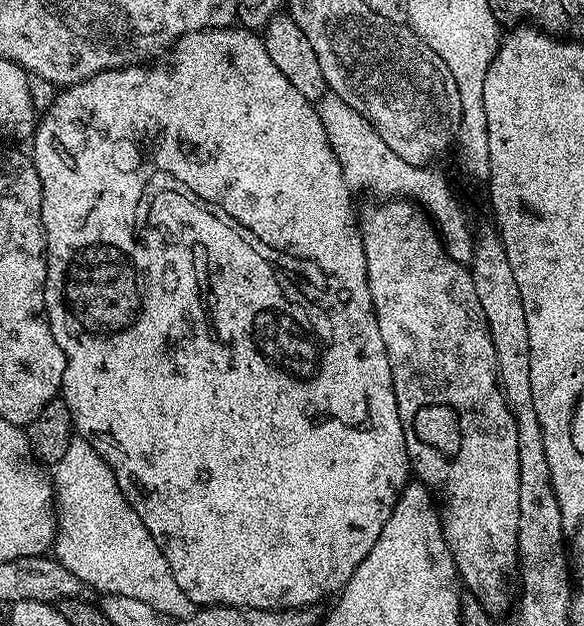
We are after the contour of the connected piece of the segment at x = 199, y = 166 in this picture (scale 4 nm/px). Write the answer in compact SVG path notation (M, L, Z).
M225 27L225 28L223 28L223 29L203 29L203 30L202 30L202 31L198 31L198 32L197 32L197 33L188 33L188 34L186 34L186 36L185 36L185 37L182 37L182 38L180 38L180 40L179 40L179 41L177 41L177 42L175 42L175 44L173 44L173 46L172 46L172 48L171 48L171 50L170 50L170 58L171 58L171 57L172 57L172 66L170 66L170 67L169 67L169 69L167 69L167 67L166 67L166 66L164 66L164 65L156 65L156 64L160 64L160 63L141 63L141 64L138 64L138 65L126 65L126 66L124 66L124 68L122 68L122 69L107 69L107 70L106 70L106 71L102 71L102 72L101 72L101 73L99 73L99 74L98 74L98 75L94 75L94 76L93 76L93 77L91 77L91 78L90 78L90 79L86 79L86 80L85 80L85 81L81 81L81 82L80 82L80 84L78 84L78 85L69 85L69 86L67 86L67 87L64 87L64 88L61 88L61 89L60 89L60 90L59 90L59 92L57 92L57 94L56 94L56 98L55 98L55 99L54 99L54 103L53 103L53 104L52 104L52 105L51 105L51 106L50 106L50 107L49 107L49 109L45 109L45 110L43 110L43 113L42 113L42 116L41 116L41 117L40 117L40 118L39 118L39 121L38 121L38 124L37 124L37 127L36 127L36 132L35 132L35 133L33 133L33 134L32 134L32 136L31 136L31 138L30 138L30 146L31 146L31 145L32 145L32 149L31 149L31 148L30 148L30 156L31 156L31 158L32 158L32 162L33 162L33 163L34 163L34 167L35 167L35 168L36 168L36 170L37 170L37 171L38 171L38 179L39 179L39 180L40 180L40 182L41 182L41 183L42 183L42 227L43 227L43 228L44 228L44 256L45 256L45 257L47 257L47 258L48 258L48 262L47 262L47 263L46 263L46 283L45 283L45 284L44 284L44 312L45 312L45 314L46 314L46 316L47 316L47 318L48 318L48 325L49 325L49 327L51 327L51 328L52 328L52 334L53 334L53 335L54 335L54 339L55 339L55 340L56 340L56 342L57 342L57 343L58 343L58 347L62 347L62 351L63 351L63 352L64 352L64 358L65 358L65 359L66 359L66 371L65 371L65 372L64 372L64 374L63 374L63 375L62 375L62 383L61 383L61 384L60 384L60 393L61 393L61 394L62 394L62 400L63 400L63 401L64 401L64 402L65 402L65 403L66 403L66 407L70 407L70 415L71 415L71 416L72 416L72 424L73 424L73 426L74 426L74 429L75 429L75 432L76 432L76 433L77 433L77 434L79 434L79 436L80 436L80 437L81 437L81 438L83 438L83 440L86 440L86 441L88 441L88 442L89 442L89 443L90 443L90 444L92 444L92 445L93 445L93 446L94 446L94 447L95 447L95 449L96 449L96 450L97 450L97 451L98 451L98 455L102 455L102 459L103 459L103 460L104 460L104 461L105 461L105 462L106 462L106 464L108 464L108 466L109 466L109 467L110 467L110 468L111 468L111 469L112 469L112 470L113 470L113 471L114 471L114 475L115 475L115 476L116 476L116 482L117 482L117 483L118 483L118 487L119 487L119 488L120 488L120 490L121 490L121 491L122 491L122 492L124 492L124 497L125 497L125 499L127 499L127 501L128 501L128 502L129 502L129 503L130 503L130 507L131 507L131 508L132 508L132 509L133 509L133 510L134 510L134 511L135 511L135 512L136 512L136 514L137 514L137 515L138 515L138 519L142 519L142 523L143 523L143 524L144 524L144 526L145 526L145 527L146 527L146 531L150 531L150 535L151 535L151 536L152 536L152 537L153 537L153 539L154 539L154 540L155 540L155 541L156 541L156 542L157 542L157 543L158 543L158 547L159 547L159 548L160 548L160 550L161 550L161 551L162 551L162 555L166 555L166 563L170 563L170 571L171 571L171 572L172 572L172 574L173 574L173 575L174 575L174 580L175 580L175 581L177 581L177 583L178 583L178 587L182 587L182 591L186 591L186 595L187 595L187 596L188 596L188 598L189 598L189 599L191 599L191 601L192 601L192 602L194 602L194 604L196 604L196 606L197 606L197 607L207 607L207 606L210 606L210 605L233 605L233 606L234 606L234 607L238 607L238 608L239 608L239 609L306 609L306 608L309 608L309 607L314 607L314 606L317 606L317 605L318 605L318 604L319 604L319 603L320 603L320 602L318 602L318 601L320 601L320 600L322 600L322 599L323 599L323 597L328 597L328 596L330 596L330 597L329 597L329 598L331 598L331 597L332 597L332 596L333 596L333 595L336 595L336 594L339 594L339 592L340 592L340 590L341 590L341 589L343 589L343 587L344 587L344 584L346 584L346 583L347 583L347 581L348 581L348 580L349 580L349 579L350 579L350 575L354 575L354 571L355 571L355 570L356 570L356 568L357 568L357 567L358 567L358 563L362 563L362 559L366 559L366 555L370 555L370 547L374 547L374 543L378 543L378 535L382 535L382 527L386 527L386 519L390 519L390 511L394 511L394 503L395 503L395 502L396 502L396 501L397 501L397 499L398 499L398 498L400 498L400 492L401 492L401 491L402 491L402 490L403 490L403 489L404 489L404 487L405 487L405 485L407 485L407 484L408 484L408 482L409 482L409 480L410 480L410 462L409 462L409 460L408 460L408 452L407 452L407 451L406 451L406 439L405 439L405 438L404 438L404 432L403 432L403 431L402 431L402 423L401 423L401 422L400 422L400 416L399 416L399 415L398 415L398 403L397 403L397 402L396 402L396 396L395 396L395 395L394 395L394 387L393 387L393 386L392 386L392 376L391 376L391 375L390 375L390 359L389 359L389 358L388 358L388 356L387 356L387 355L386 355L386 343L382 343L382 331L378 331L378 323L377 323L377 322L376 322L376 312L375 312L375 311L374 311L374 303L373 303L373 302L372 302L372 296L371 296L371 295L370 295L370 287L369 287L369 286L368 286L368 268L367 268L367 267L366 267L366 255L365 255L365 254L364 254L364 248L363 248L363 247L362 247L362 235L361 235L361 234L360 234L360 223L359 223L359 220L358 220L358 209L357 209L357 213L356 213L356 209L355 209L355 207L354 207L354 206L352 206L352 200L354 200L354 194L353 194L353 192L352 192L352 190L351 190L351 189L349 189L349 187L348 187L348 184L347 184L347 183L345 183L345 182L344 182L344 176L343 176L343 175L342 175L342 167L341 167L341 166L340 166L340 164L339 164L339 163L338 163L338 159L337 159L337 158L336 158L336 156L335 156L335 155L334 155L334 151L333 151L333 150L332 150L332 148L331 148L331 147L330 147L330 139L329 139L329 138L328 138L328 136L327 136L327 135L326 135L326 127L322 127L322 119L321 119L321 118L320 118L320 111L319 111L319 108L317 108L317 106L316 106L316 105L315 105L315 104L313 104L313 102L311 102L311 101L308 101L308 100L307 100L307 99L305 99L305 98L304 98L304 96L303 96L303 95L302 95L302 91L298 91L298 87L294 87L294 83L290 83L290 79L286 79L286 75L282 75L282 71L278 71L278 67L274 67L274 59L270 59L270 55L269 55L269 54L268 54L268 52L267 52L267 51L266 51L266 47L265 47L265 46L264 46L264 38L263 38L263 36L261 36L261 34L260 34L260 33L259 33L259 32L256 32L256 31L253 31L253 30L250 30L250 29L245 29L245 28L243 28L243 27Z

